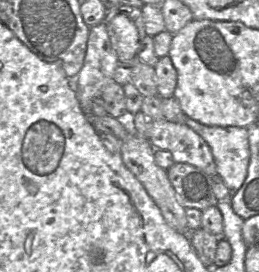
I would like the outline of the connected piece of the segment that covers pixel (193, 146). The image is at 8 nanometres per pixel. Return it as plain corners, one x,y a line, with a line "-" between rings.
154,120
147,139
155,149
170,151
176,163
193,165
210,176
218,174
209,145
185,123

